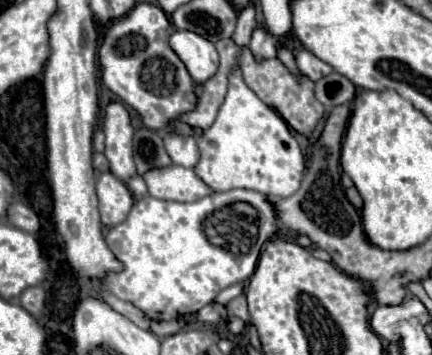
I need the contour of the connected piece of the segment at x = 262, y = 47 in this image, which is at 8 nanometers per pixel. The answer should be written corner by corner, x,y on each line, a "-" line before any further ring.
255,28
249,48
253,50
253,54
261,60
261,58
275,58
277,56
277,38
273,38
273,34
269,34
269,30
265,28

